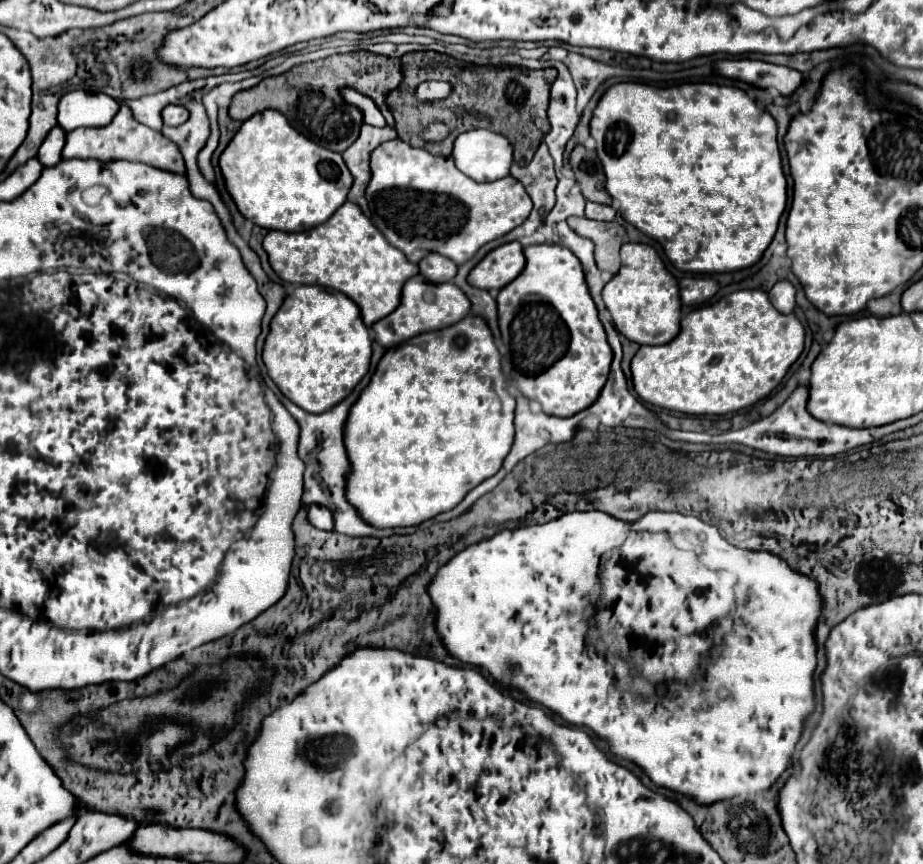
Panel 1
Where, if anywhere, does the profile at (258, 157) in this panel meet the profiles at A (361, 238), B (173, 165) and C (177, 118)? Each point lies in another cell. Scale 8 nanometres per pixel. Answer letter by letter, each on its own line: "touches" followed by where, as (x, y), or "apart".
A: touches (308, 229)
B: apart
C: apart

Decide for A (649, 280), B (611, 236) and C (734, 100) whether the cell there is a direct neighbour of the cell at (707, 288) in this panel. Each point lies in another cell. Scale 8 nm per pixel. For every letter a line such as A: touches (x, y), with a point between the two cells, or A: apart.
A: touches (678, 293)
B: apart
C: touches (701, 275)

